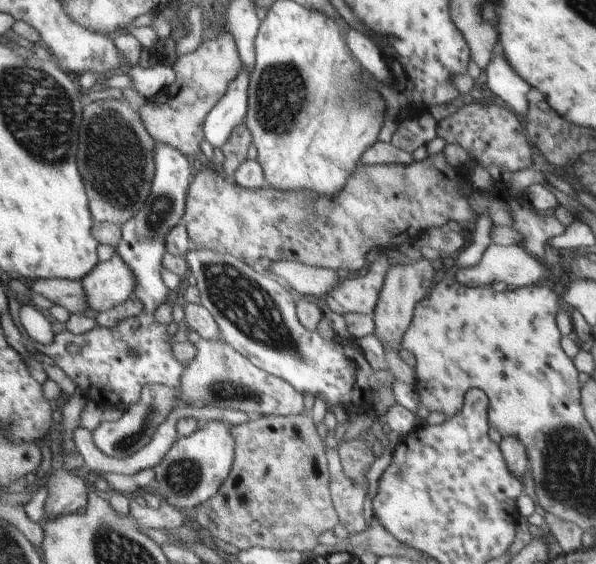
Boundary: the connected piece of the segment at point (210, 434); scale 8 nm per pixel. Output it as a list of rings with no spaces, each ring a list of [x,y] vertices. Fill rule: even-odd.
[[[211,421],[204,429],[178,438],[164,461],[155,467],[156,496],[164,498],[182,513],[195,512],[199,505],[211,500],[220,491],[235,464],[237,441],[232,437],[230,427],[228,422]]]

